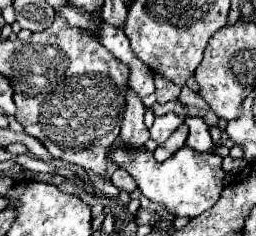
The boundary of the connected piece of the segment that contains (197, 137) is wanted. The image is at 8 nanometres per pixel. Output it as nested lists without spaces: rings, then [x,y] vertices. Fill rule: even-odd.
[[[193,116],[193,118],[185,118],[187,126],[189,126],[189,136],[187,136],[187,146],[197,150],[197,152],[215,152],[215,144],[209,136],[209,126],[203,122],[203,118]]]

